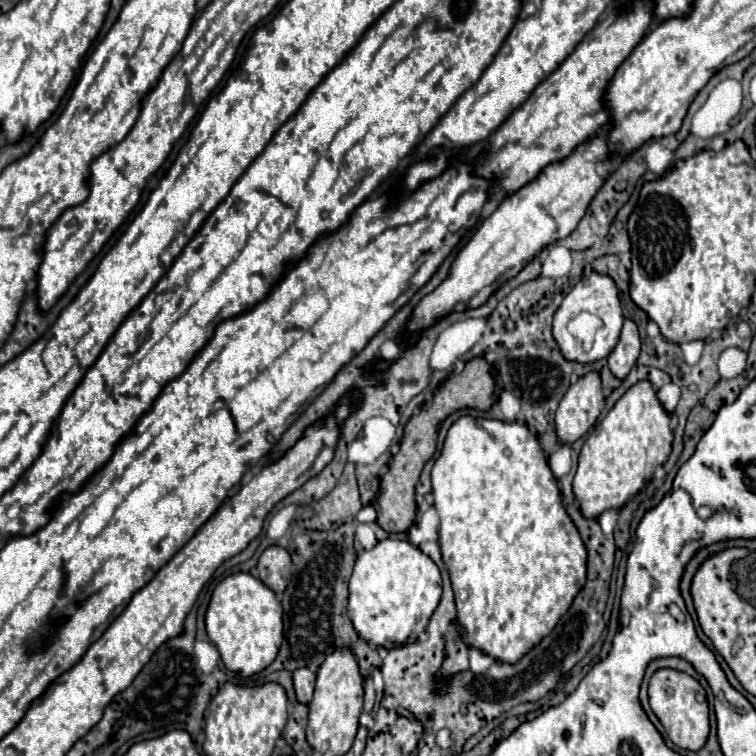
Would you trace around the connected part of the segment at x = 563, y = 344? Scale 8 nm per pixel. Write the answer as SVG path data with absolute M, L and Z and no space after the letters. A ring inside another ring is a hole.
M587 272L575 286L573 290L563 298L561 306L557 308L555 316L553 316L553 338L561 350L561 354L565 356L565 360L569 362L581 362L581 364L587 364L587 362L595 362L595 360L601 360L601 358L607 358L615 344L619 342L619 334L621 334L621 326L623 326L623 310L621 310L621 302L619 302L619 292L615 288L615 282L609 278L609 276L603 276L599 272ZM579 312L591 312L595 316L599 316L603 320L603 328L597 330L597 336L595 336L595 344L589 352L585 352L581 348L581 342L577 338L573 338L569 332L567 332L567 322L571 318L575 318Z

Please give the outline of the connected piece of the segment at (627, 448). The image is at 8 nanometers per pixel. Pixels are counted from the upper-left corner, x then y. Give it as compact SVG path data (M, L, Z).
M637 382L617 400L581 448L573 478L573 494L579 500L583 516L597 518L605 510L621 510L643 488L643 480L649 480L653 470L667 460L671 442L669 414L657 400L651 382Z

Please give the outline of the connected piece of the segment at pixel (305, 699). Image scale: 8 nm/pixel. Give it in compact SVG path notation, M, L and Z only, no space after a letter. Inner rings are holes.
M299 668L293 672L293 684L295 684L297 700L301 704L309 704L315 690L315 674L309 668Z

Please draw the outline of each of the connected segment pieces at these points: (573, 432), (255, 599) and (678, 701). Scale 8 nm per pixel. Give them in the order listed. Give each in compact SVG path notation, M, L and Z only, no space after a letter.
M589 372L581 376L563 396L557 412L555 412L555 430L557 440L563 444L573 444L583 434L595 426L601 410L603 410L603 394L601 380L597 372Z
M237 572L219 582L213 590L205 624L209 640L217 646L225 668L235 674L245 678L259 674L277 658L283 640L283 610L275 594L251 574Z
M661 668L649 680L649 704L653 714L663 724L669 740L685 750L699 750L709 736L709 708L707 702L699 702L695 694L701 690L701 684L685 672Z

